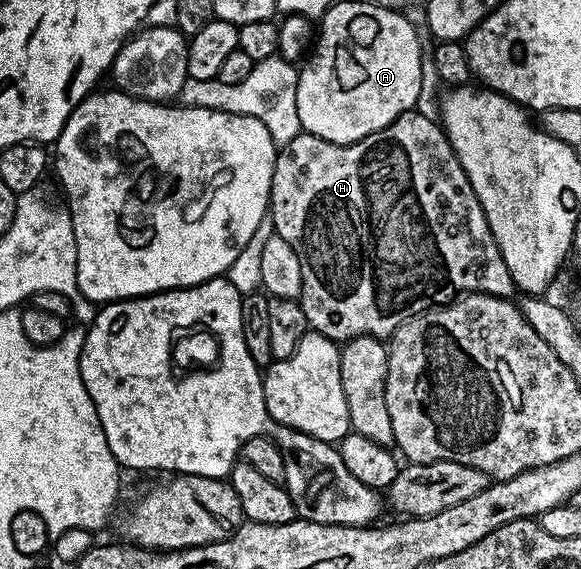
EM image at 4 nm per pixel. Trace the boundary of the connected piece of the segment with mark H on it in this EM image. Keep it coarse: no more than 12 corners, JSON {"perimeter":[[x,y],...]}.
{"perimeter":[[438,121],[276,153],[308,327],[390,339],[513,276]]}

